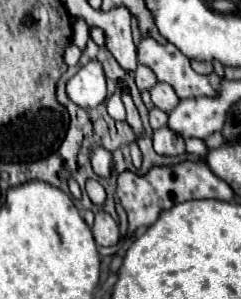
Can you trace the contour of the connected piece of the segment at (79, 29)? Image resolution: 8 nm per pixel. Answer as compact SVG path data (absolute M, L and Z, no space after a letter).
M79 18L77 22L75 22L75 26L73 26L73 42L81 48L81 50L85 50L87 48L87 42L89 42L89 32L87 32L87 24L85 24L85 20L83 18Z

